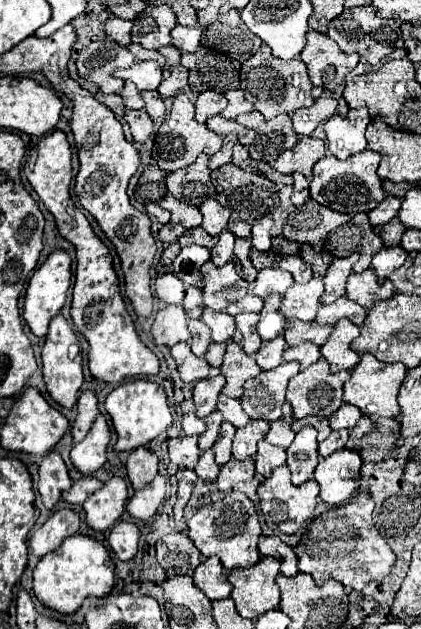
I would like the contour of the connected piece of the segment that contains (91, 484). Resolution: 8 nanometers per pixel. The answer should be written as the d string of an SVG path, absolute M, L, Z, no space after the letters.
M84 475L84 477L80 477L78 481L74 481L72 483L72 487L70 487L70 491L64 491L62 493L62 499L66 501L66 503L70 503L70 505L82 505L96 489L100 489L102 487L102 481L98 481L96 477L88 477L88 475Z

